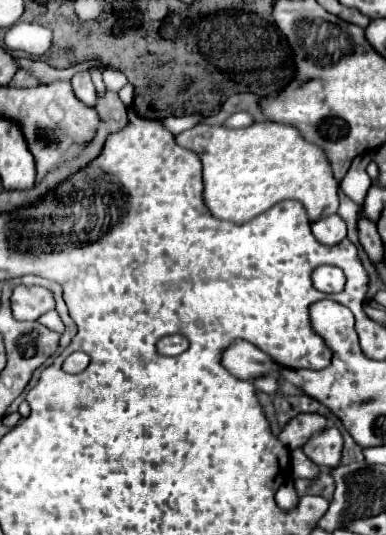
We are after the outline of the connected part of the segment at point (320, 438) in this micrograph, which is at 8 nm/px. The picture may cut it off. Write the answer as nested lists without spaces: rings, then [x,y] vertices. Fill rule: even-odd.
[[[329,427],[323,433],[311,437],[303,445],[305,455],[317,463],[319,467],[335,469],[341,465],[341,451],[343,451],[343,435],[337,427]]]

